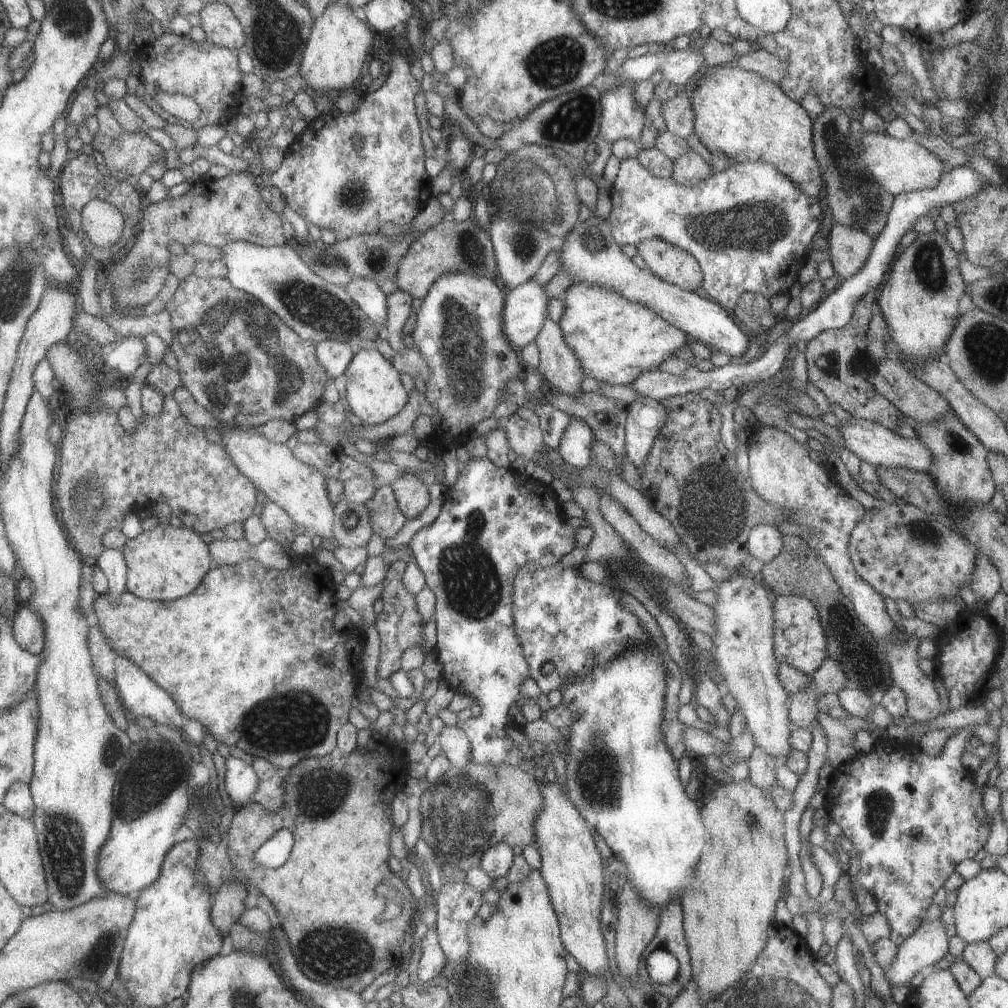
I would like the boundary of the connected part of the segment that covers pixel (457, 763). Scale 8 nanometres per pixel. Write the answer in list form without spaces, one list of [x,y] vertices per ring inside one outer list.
[[[445,725],[436,740],[441,746],[442,754],[452,767],[465,771],[470,766],[470,743],[457,726]]]

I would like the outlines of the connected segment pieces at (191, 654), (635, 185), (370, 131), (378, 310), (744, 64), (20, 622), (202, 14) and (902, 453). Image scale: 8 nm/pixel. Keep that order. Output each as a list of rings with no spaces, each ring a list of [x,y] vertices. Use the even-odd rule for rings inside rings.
[[[295,555],[291,556],[290,566],[286,567],[285,570],[274,570],[273,568],[265,568],[259,564],[259,562],[255,562],[252,559],[246,559],[238,564],[231,565],[231,566],[217,566],[217,568],[213,568],[205,574],[203,581],[191,592],[186,596],[177,598],[173,601],[147,601],[146,599],[141,599],[140,597],[135,597],[133,594],[130,594],[127,590],[120,595],[120,598],[117,601],[113,601],[109,596],[108,593],[103,593],[101,595],[95,594],[95,598],[93,601],[93,619],[97,622],[100,632],[103,636],[106,637],[106,640],[112,646],[112,649],[117,652],[117,654],[121,653],[126,657],[126,659],[131,660],[142,672],[145,672],[149,678],[153,680],[153,683],[156,686],[159,686],[172,700],[173,703],[178,707],[178,710],[184,715],[184,717],[189,719],[194,719],[199,722],[199,725],[204,729],[205,732],[211,734],[211,736],[215,739],[217,744],[226,744],[227,746],[235,746],[238,749],[241,749],[244,753],[251,755],[251,757],[260,757],[270,761],[272,765],[279,769],[291,769],[294,765],[297,765],[301,760],[305,758],[312,758],[312,757],[323,757],[329,755],[333,748],[336,746],[336,735],[339,731],[339,728],[348,722],[349,712],[351,710],[351,699],[356,697],[356,679],[354,673],[352,672],[351,668],[351,656],[353,656],[353,648],[354,650],[359,650],[358,644],[356,643],[359,636],[361,639],[364,639],[362,636],[362,631],[353,627],[349,630],[337,630],[337,628],[333,628],[333,617],[335,614],[334,606],[335,606],[335,591],[336,584],[332,582],[331,572],[329,570],[319,566],[316,560],[312,558],[310,555],[300,556]]]
[[[626,158],[620,160],[617,177],[612,183],[612,189],[609,192],[612,209],[606,222],[610,229],[610,236],[612,240],[621,247],[622,245],[637,245],[643,240],[658,237],[670,243],[672,246],[677,246],[680,250],[688,253],[699,265],[702,271],[702,282],[700,288],[705,290],[707,296],[715,303],[722,306],[723,309],[732,310],[738,302],[738,298],[743,291],[752,291],[761,297],[769,300],[772,295],[778,291],[785,290],[795,294],[797,290],[797,278],[800,269],[805,265],[807,256],[818,241],[818,233],[821,222],[824,217],[824,212],[821,210],[821,202],[816,197],[808,196],[796,186],[796,184],[789,178],[786,178],[779,171],[777,171],[771,164],[763,163],[762,161],[744,161],[743,163],[729,163],[729,166],[718,172],[712,170],[706,178],[699,180],[697,183],[682,186],[673,181],[672,174],[667,177],[655,177],[648,174],[640,165],[636,158]]]
[[[400,27],[393,33],[395,42],[393,42],[393,48],[391,48],[390,60],[392,61],[392,69],[387,79],[381,88],[373,90],[373,92],[363,92],[361,99],[355,106],[353,112],[339,112],[338,109],[334,108],[329,113],[322,113],[318,118],[315,118],[311,123],[307,124],[305,130],[298,135],[294,136],[294,140],[290,142],[288,148],[284,152],[284,156],[281,164],[275,168],[275,172],[269,176],[271,186],[275,187],[281,197],[287,204],[290,210],[293,210],[300,218],[303,218],[306,222],[314,225],[318,229],[327,229],[335,232],[336,240],[343,241],[347,238],[360,235],[373,235],[379,231],[379,228],[384,224],[392,224],[396,229],[403,229],[405,226],[409,226],[413,223],[413,220],[418,216],[418,213],[426,206],[428,199],[432,196],[430,194],[430,178],[427,176],[424,168],[424,160],[426,159],[423,155],[423,148],[421,144],[421,128],[415,116],[415,94],[419,91],[419,83],[412,78],[409,73],[411,66],[411,60],[409,60],[409,54],[407,54],[407,48],[405,48],[404,36],[401,35],[400,31],[403,27]],[[359,135],[361,137],[361,147],[355,148],[353,146],[353,136]]]
[[[359,278],[343,285],[347,295],[357,304],[373,325],[385,325],[387,320],[386,296],[371,280]]]
[[[762,49],[757,50],[756,52],[752,50],[747,54],[735,56],[731,61],[716,66],[750,71],[777,84],[779,84],[782,75],[785,73],[784,61]]]
[[[22,606],[20,611],[14,615],[11,624],[13,639],[20,648],[28,651],[31,655],[40,654],[44,648],[44,625],[40,616]]]
[[[206,3],[198,13],[205,41],[225,49],[241,50],[244,33],[231,10],[220,3]]]
[[[852,414],[850,421],[841,423],[838,431],[841,432],[843,437],[845,449],[869,465],[875,465],[876,467],[898,467],[929,473],[934,464],[932,453],[919,439],[906,440],[898,436],[894,431],[888,430],[878,423],[866,420],[859,415]]]

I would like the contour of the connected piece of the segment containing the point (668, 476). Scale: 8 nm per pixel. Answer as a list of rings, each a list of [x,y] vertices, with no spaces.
[[[690,391],[683,395],[663,398],[660,404],[665,408],[666,420],[645,460],[644,468],[638,474],[641,488],[651,508],[673,526],[680,542],[688,549],[699,567],[713,581],[725,579],[731,573],[744,568],[750,559],[746,542],[753,526],[788,521],[788,511],[764,502],[754,491],[749,480],[738,470],[734,456],[729,454],[720,436],[721,416],[715,405]]]

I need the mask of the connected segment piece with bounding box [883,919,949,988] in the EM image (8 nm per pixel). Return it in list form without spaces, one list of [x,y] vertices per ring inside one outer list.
[[[939,919],[933,922],[923,920],[911,936],[896,946],[895,957],[891,965],[883,969],[883,975],[889,987],[906,986],[915,974],[931,969],[948,952],[948,938]]]

